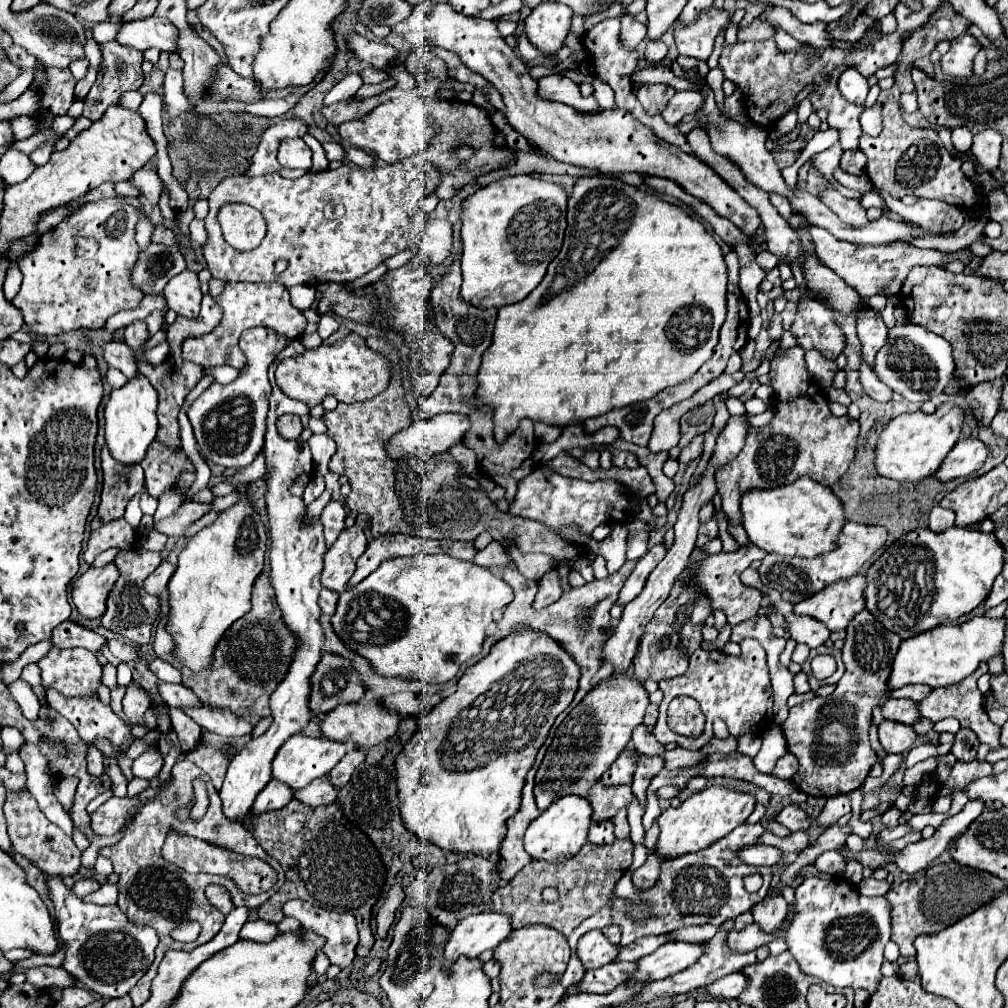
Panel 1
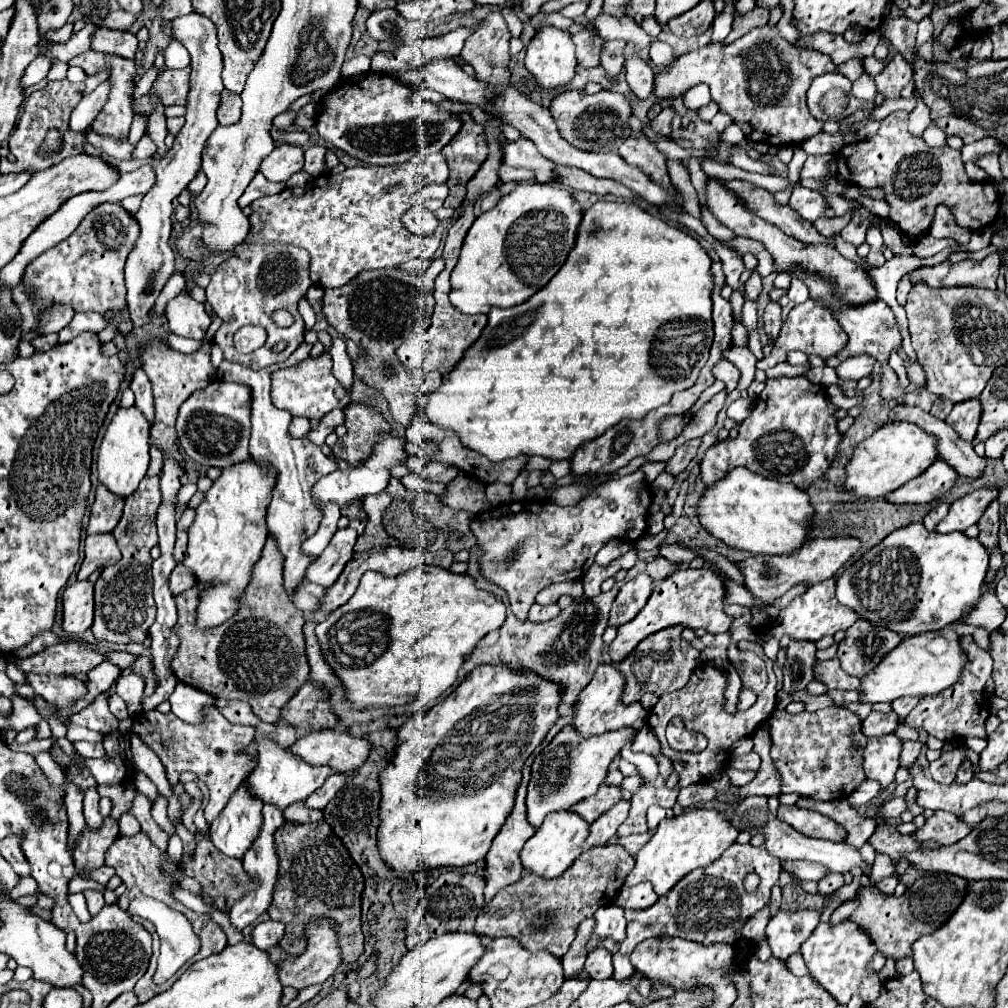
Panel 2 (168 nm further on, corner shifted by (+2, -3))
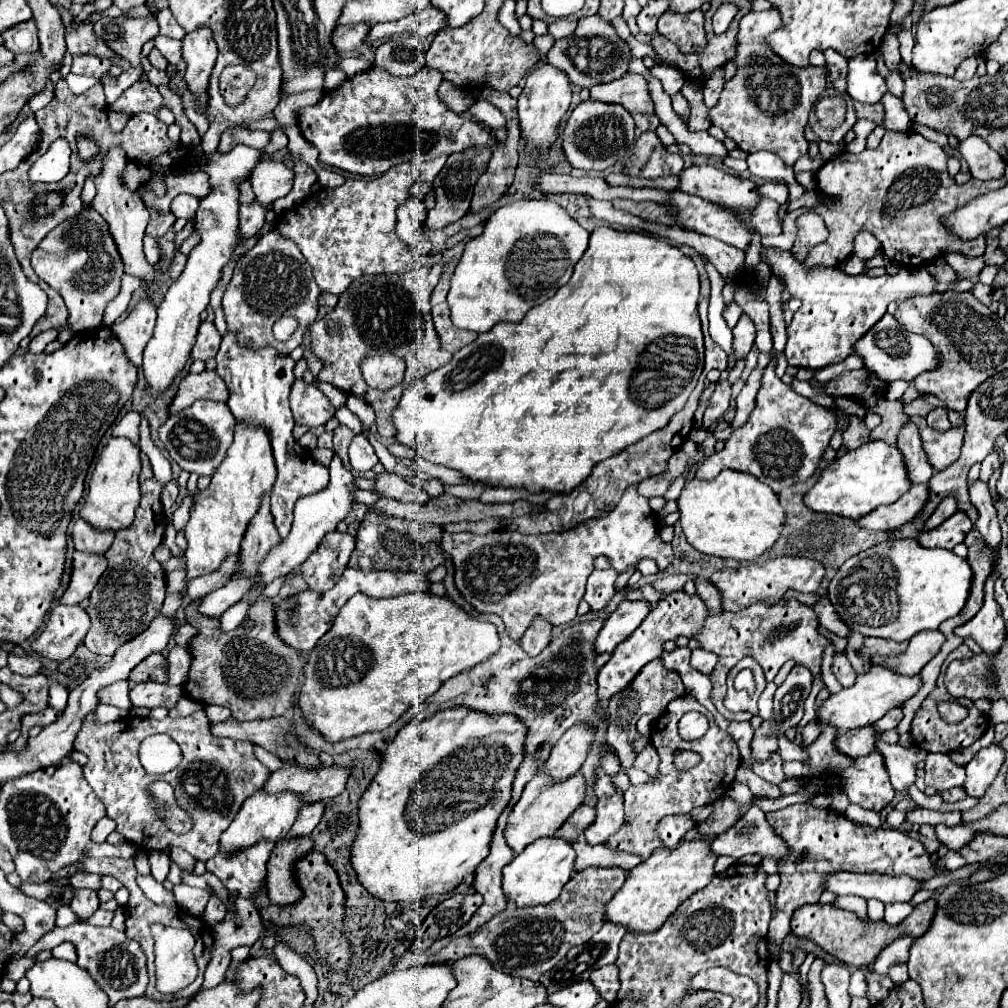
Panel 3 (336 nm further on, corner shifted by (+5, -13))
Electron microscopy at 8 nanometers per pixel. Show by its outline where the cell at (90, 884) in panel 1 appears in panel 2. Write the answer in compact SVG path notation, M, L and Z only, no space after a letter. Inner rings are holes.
M85 890L83 892L85 898L87 898L87 910L91 916L97 916L99 910L105 906L105 900L103 900L103 894L101 892L95 892L95 890Z

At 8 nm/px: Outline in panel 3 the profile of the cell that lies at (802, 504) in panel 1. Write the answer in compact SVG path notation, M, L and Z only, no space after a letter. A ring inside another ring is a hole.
M722 470L714 480L692 480L678 498L680 522L686 540L700 552L734 558L758 560L768 552L784 530L784 508L768 484L758 482L752 474Z

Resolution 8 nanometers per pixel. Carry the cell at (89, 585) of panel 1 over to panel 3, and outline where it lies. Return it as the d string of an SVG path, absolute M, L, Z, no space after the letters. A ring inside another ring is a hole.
M58 604L32 648L50 660L66 660L74 654L76 646L84 640L90 628L90 618L80 604Z

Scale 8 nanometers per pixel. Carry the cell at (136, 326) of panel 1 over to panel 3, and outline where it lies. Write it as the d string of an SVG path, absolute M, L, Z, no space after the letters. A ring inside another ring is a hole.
M204 370L196 376L192 372L186 374L186 378L178 386L178 392L172 404L168 406L168 416L192 406L194 400L200 400L200 398L218 400L218 402L228 400L228 388L224 386L224 380L214 370Z

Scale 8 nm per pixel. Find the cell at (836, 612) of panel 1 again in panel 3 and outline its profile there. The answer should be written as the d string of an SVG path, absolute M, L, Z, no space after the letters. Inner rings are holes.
M790 600L788 604L778 602L776 606L766 606L766 604L758 602L758 604L752 604L740 612L720 612L720 614L708 616L708 620L704 622L696 640L700 642L700 646L704 650L710 650L720 656L714 672L710 674L712 684L714 684L712 700L714 700L718 712L728 720L750 720L752 718L752 714L734 714L722 706L727 689L728 672L744 656L752 656L764 668L768 682L774 680L776 672L780 670L780 666L786 660L794 660L798 664L804 664L806 668L812 670L814 676L818 676L822 654L830 644L830 638L822 636L818 632L818 626L820 626L818 614L810 606L806 606L798 600Z

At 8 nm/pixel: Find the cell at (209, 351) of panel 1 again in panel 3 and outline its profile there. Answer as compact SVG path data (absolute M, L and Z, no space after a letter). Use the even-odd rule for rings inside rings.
M270 230L236 262L234 274L222 294L222 310L228 330L236 334L238 342L254 338L256 346L272 346L280 354L290 354L296 346L302 344L302 336L316 320L318 294L320 288L316 286L312 270L302 252L294 246L292 240L286 240L276 234L276 230ZM280 316L294 316L300 324L294 336L286 342L278 342L272 336L272 324Z

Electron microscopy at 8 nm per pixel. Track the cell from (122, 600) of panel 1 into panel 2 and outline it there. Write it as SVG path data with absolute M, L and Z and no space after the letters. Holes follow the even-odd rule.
M145 476L133 496L125 500L123 518L119 520L113 536L121 550L121 560L113 566L103 568L99 580L95 582L95 622L91 626L93 634L101 642L111 644L133 644L143 642L147 628L155 620L155 600L153 600L153 580L151 580L151 556L149 550L157 544L155 514L159 508L159 476Z

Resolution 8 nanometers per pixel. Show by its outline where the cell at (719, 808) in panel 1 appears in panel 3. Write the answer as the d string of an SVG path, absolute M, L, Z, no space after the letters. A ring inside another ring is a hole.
M692 840L692 842L680 842L676 848L660 848L654 850L640 866L632 868L626 876L624 886L618 890L618 894L608 902L606 906L606 918L610 922L622 924L628 930L638 932L654 932L658 930L664 920L676 912L676 908L690 898L696 890L704 888L714 878L714 864L716 858L708 854L710 840Z

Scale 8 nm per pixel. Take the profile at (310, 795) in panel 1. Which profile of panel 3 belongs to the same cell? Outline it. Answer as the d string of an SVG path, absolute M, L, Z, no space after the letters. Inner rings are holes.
M280 838L268 860L268 896L270 904L294 904L302 894L292 878L294 862L312 850L312 838Z

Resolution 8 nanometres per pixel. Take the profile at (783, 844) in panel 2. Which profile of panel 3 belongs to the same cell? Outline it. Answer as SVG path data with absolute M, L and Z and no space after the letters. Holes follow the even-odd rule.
M752 806L732 828L712 842L712 852L716 856L732 856L736 860L746 854L758 854L780 862L788 856L788 844L772 830L766 814L758 806Z

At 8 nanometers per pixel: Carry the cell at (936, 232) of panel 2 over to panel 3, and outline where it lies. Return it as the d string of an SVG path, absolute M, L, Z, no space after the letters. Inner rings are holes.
M942 254L944 260L948 260L962 278L972 278L972 282L978 280L978 272L984 268L984 258L976 256L976 258L964 258L964 254Z

